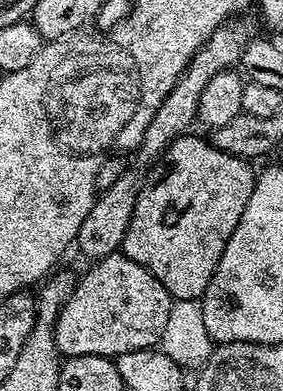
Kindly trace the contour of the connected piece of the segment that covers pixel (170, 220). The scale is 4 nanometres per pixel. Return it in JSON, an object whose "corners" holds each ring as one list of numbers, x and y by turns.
{"corners":[[187,132,163,152,161,158,149,167,145,181,132,212,130,227,121,246,121,253,127,254,136,264,148,268,174,300,198,300,206,293,208,284,220,264,220,256,236,228,256,177,250,171,251,163,216,148,205,137,193,138]]}

